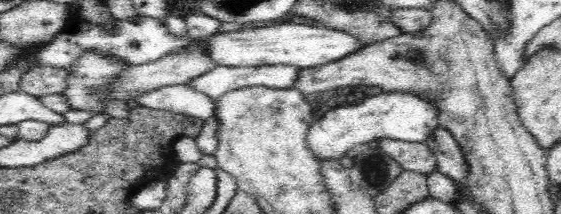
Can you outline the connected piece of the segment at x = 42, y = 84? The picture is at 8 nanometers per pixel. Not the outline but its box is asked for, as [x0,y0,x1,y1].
[20,67,68,98]

